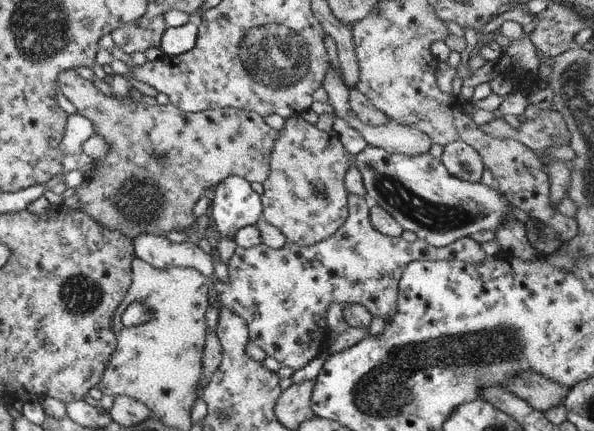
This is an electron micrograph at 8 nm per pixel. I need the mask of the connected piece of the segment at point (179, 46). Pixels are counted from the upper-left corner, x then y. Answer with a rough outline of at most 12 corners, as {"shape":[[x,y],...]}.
{"shape":[[196,19],[166,27],[159,49],[169,57],[188,52],[198,34]]}

